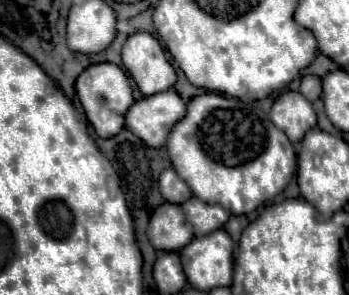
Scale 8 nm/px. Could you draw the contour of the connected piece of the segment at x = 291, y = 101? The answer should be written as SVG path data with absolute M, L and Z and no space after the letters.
M287 91L277 97L269 113L273 125L287 133L291 143L299 143L307 131L317 127L317 115L311 105L301 93Z

